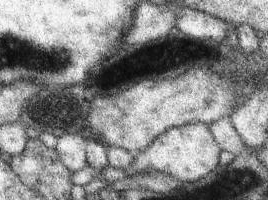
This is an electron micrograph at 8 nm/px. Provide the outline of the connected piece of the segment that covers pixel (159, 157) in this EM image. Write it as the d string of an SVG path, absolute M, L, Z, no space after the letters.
M190 123L165 130L149 146L138 152L133 163L126 169L127 176L142 173L162 173L183 183L191 183L218 168L221 148L215 143L209 126Z

